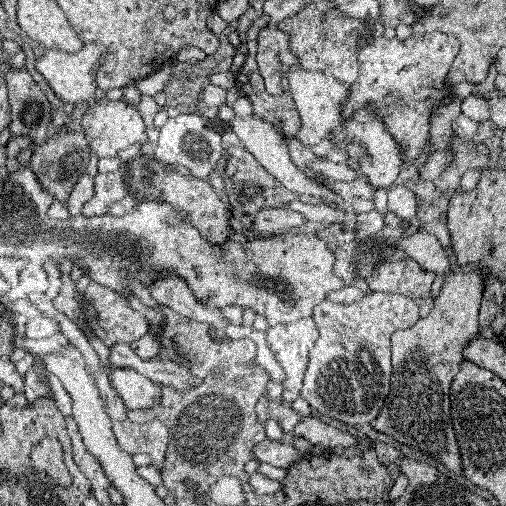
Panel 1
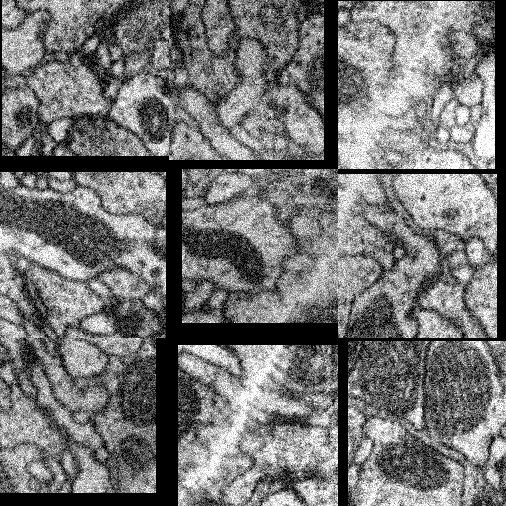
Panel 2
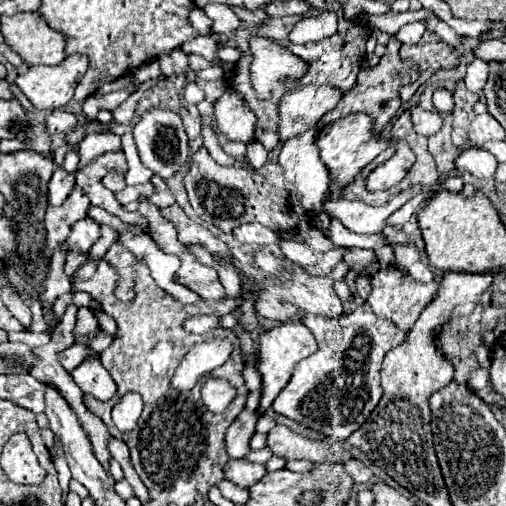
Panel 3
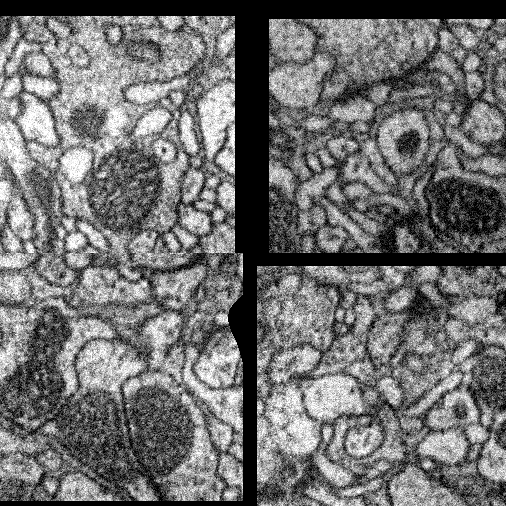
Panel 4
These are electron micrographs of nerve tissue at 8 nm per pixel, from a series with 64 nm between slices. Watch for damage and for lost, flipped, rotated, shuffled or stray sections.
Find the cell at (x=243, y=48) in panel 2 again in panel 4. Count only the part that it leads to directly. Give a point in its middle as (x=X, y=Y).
(x=301, y=360)

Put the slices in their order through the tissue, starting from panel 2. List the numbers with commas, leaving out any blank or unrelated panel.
2, 1, 3, 4

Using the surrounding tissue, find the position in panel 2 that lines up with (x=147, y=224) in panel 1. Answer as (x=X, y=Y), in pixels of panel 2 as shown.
(x=97, y=207)

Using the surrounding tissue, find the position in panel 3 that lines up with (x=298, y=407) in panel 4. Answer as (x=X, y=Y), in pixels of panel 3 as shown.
(x=309, y=151)

